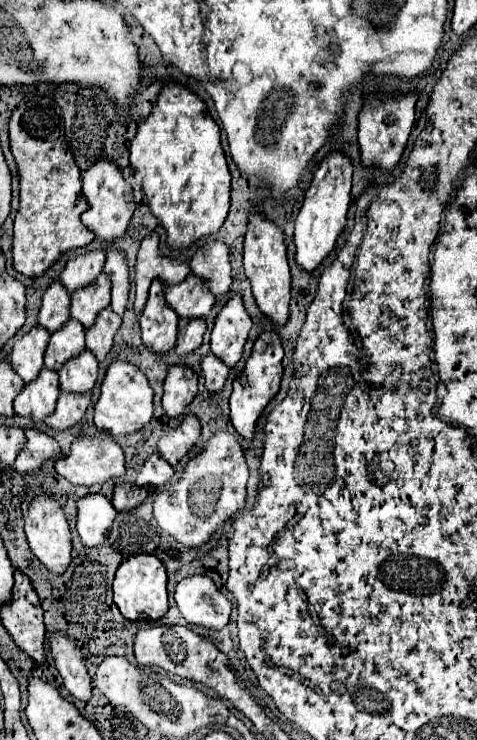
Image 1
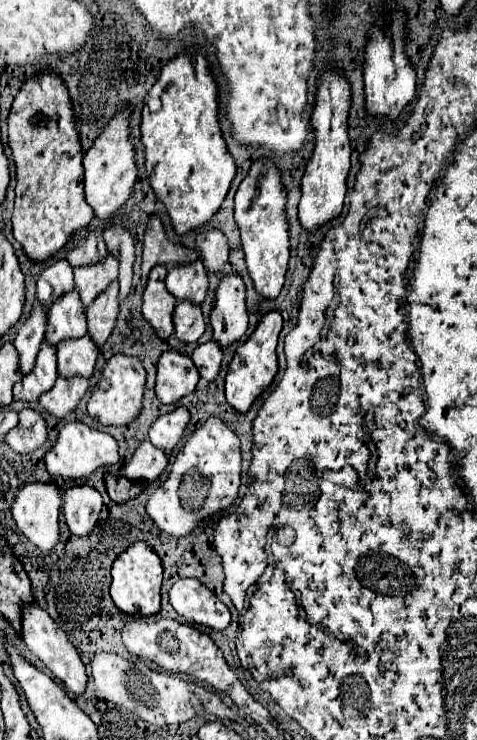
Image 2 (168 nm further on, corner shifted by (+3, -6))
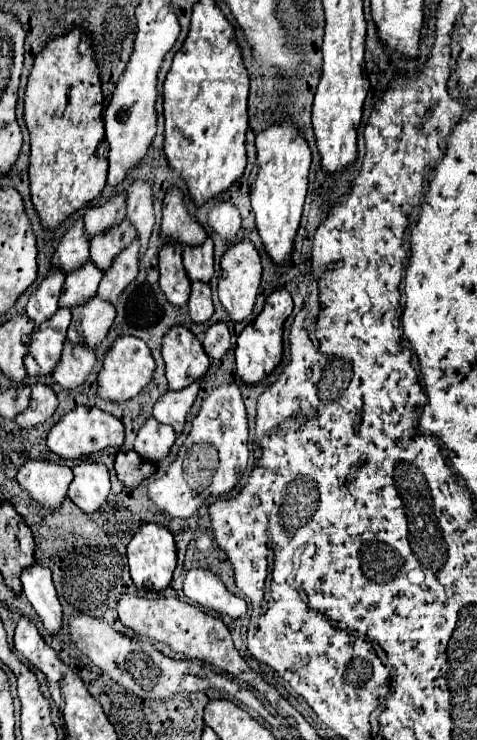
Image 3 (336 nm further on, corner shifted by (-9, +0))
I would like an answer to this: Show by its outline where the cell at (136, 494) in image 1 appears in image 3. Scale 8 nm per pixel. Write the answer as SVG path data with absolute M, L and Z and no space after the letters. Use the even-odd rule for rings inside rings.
M134 450L118 452L118 454L116 454L114 468L116 468L118 480L120 480L124 486L128 486L128 488L140 486L140 482L146 478L144 460L142 460Z

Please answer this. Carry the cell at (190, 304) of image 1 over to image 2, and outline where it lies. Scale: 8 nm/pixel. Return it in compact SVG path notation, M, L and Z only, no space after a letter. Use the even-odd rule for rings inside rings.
M200 258L186 266L172 266L166 276L166 288L178 300L192 300L196 304L202 304L208 292L208 278L204 266L200 264Z

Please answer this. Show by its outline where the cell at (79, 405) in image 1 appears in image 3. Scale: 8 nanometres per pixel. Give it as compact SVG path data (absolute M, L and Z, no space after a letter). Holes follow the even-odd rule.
M66 342L62 360L52 372L52 378L64 390L74 390L86 382L86 378L94 370L94 364L96 364L94 350L88 350L88 346L72 346L70 342Z

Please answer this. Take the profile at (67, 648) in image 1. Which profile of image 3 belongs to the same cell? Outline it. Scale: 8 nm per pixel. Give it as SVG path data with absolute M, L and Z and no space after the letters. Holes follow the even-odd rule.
M30 566L22 572L22 592L34 606L48 634L58 634L62 628L62 606L52 584L52 574L44 566Z

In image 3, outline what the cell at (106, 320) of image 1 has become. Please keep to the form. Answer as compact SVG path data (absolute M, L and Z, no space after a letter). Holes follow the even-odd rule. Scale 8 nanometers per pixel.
M134 240L128 246L128 250L124 250L124 254L116 256L116 262L112 262L108 272L104 272L104 278L98 288L100 300L108 300L114 306L118 304L120 294L138 274L138 248L140 248L140 242Z

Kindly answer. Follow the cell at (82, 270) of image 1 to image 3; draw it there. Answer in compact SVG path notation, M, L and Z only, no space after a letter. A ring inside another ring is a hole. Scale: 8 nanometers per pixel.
M114 196L104 206L88 208L84 216L84 234L92 240L98 234L104 234L112 226L118 226L126 218L126 196Z

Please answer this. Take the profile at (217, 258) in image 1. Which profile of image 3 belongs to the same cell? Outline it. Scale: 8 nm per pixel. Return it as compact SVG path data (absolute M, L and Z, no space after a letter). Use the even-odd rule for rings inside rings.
M218 202L208 214L208 226L222 240L236 240L240 230L240 212L230 202Z

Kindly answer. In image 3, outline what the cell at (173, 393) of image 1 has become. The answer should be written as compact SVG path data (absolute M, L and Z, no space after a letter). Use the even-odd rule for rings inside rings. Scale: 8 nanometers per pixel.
M174 326L168 330L162 342L162 356L166 362L170 390L184 390L192 382L198 382L210 366L204 346L184 326Z

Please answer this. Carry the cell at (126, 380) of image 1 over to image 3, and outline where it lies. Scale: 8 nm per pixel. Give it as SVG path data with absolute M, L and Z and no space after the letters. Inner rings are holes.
M120 336L114 342L114 346L108 350L108 354L104 358L104 366L98 374L98 396L102 400L112 400L112 402L130 400L130 398L138 396L140 390L144 390L150 384L154 370L156 370L156 362L152 358L150 348L140 338Z

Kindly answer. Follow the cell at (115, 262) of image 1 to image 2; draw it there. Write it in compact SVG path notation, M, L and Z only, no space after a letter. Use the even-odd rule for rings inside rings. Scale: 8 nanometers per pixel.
M114 222L112 226L108 226L104 230L104 240L106 240L108 250L120 260L118 282L120 282L120 300L124 300L130 292L130 286L132 286L132 266L136 260L134 238L124 224Z

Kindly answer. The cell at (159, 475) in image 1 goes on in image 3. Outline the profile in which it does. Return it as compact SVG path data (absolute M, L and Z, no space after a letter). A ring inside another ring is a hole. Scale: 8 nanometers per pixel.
M150 418L140 428L136 442L134 442L134 450L140 454L140 458L148 462L162 462L170 454L174 440L176 440L176 434L172 426L164 426L156 422L154 418Z

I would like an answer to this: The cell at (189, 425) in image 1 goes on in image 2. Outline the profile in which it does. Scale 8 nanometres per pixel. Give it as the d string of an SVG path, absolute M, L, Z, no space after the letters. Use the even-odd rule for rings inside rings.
M178 406L172 412L156 418L152 428L148 430L150 442L154 446L162 448L166 454L170 454L172 448L180 442L188 420L190 420L190 414L188 414L188 410L184 406Z

